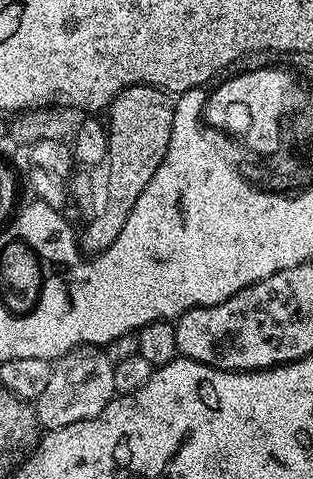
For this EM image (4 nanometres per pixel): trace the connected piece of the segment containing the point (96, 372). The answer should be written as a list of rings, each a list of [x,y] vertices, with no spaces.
[[[79,346],[71,354],[53,363],[48,385],[33,403],[38,413],[38,424],[43,431],[68,428],[80,420],[92,420],[104,412],[106,405],[115,398],[114,363],[108,360],[105,349],[97,346]]]

